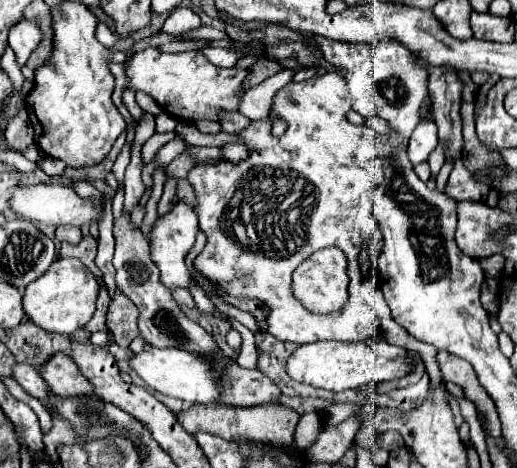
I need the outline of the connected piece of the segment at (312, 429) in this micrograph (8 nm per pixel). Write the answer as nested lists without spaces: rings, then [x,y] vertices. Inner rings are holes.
[[[306,413],[306,415],[302,415],[300,421],[298,421],[298,427],[296,427],[296,433],[294,433],[294,441],[296,441],[300,447],[308,449],[308,447],[316,441],[320,429],[322,429],[320,415],[318,415],[318,413]]]

